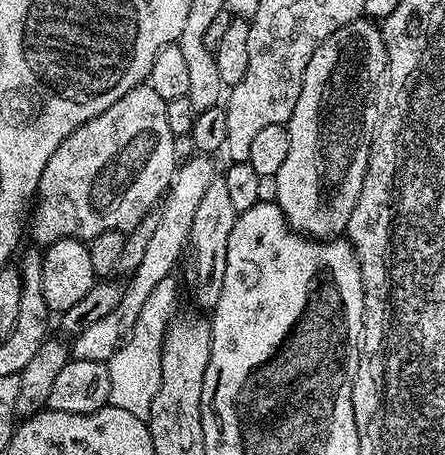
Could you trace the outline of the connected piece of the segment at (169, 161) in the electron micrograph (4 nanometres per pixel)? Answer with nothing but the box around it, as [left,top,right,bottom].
[30,83,177,246]

